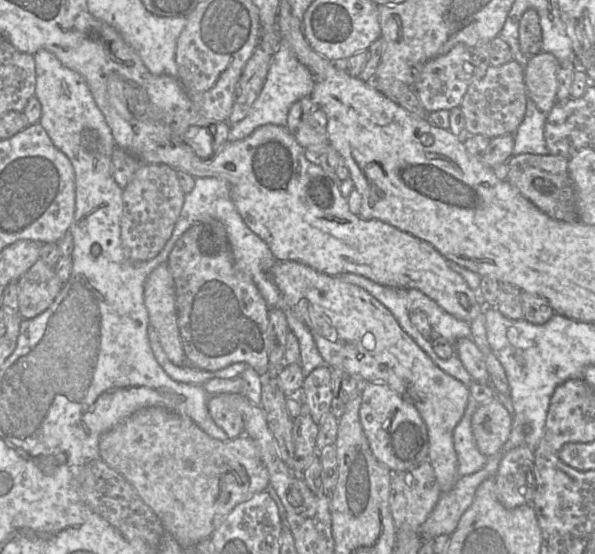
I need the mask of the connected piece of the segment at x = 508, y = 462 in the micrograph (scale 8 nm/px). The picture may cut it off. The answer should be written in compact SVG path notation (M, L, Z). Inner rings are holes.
M520 446L506 452L494 476L496 496L507 509L532 504L536 492L534 450Z

